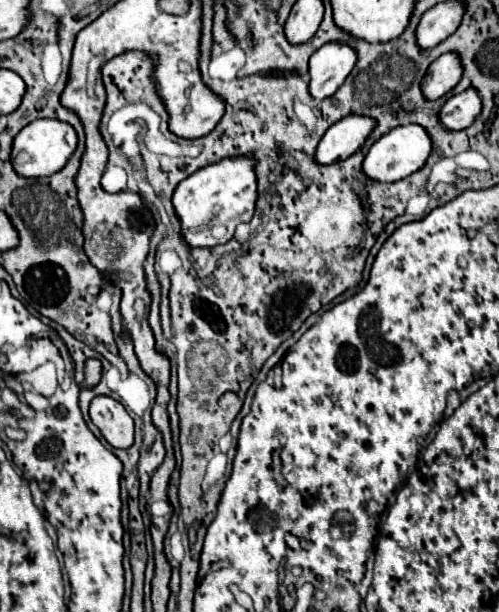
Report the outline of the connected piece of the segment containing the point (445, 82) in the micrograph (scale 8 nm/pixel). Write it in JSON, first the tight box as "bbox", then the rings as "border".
{"bbox":[422,52,462,100],"border":[[[454,52],[442,54],[428,66],[428,72],[422,80],[422,94],[428,100],[442,98],[460,82],[460,78],[462,78],[462,66],[458,54]]]}

